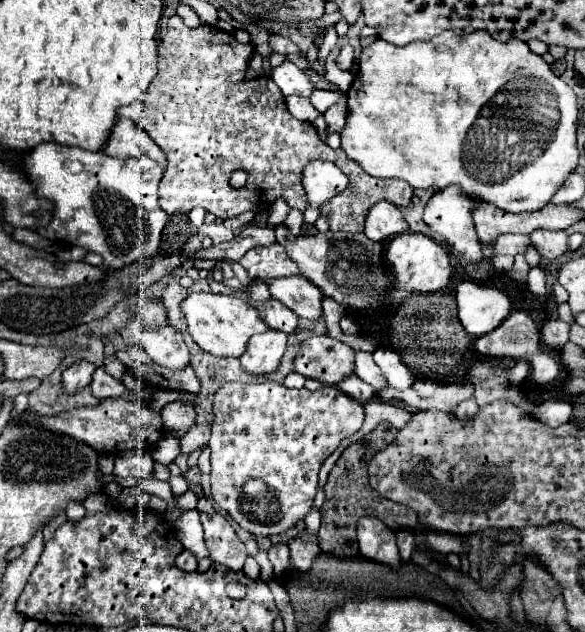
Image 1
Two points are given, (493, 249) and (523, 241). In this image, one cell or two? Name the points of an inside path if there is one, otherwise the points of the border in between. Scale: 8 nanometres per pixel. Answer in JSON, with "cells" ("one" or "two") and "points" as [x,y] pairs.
{"cells":"one","points":[[508,242]]}

